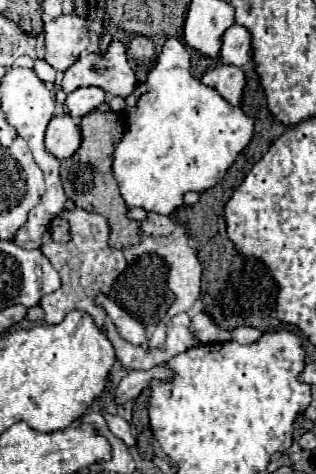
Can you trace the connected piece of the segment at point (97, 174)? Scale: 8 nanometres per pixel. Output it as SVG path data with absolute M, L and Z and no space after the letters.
M91 111L87 113L81 123L81 147L69 157L61 161L61 183L65 189L65 195L75 201L77 207L85 211L99 213L107 219L111 231L109 231L109 245L113 249L127 249L139 243L139 223L133 219L127 219L127 205L119 193L119 185L111 173L111 153L115 149L115 141L123 135L123 127L113 111Z

